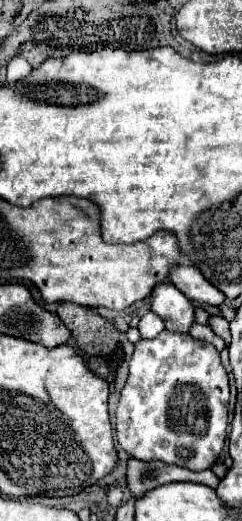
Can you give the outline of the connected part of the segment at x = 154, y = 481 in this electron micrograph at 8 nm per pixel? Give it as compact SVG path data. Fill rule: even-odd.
M132 458L128 460L128 488L134 498L172 482L196 482L210 488L218 486L218 478L212 470L194 472L184 470L182 466L168 466L162 462L140 462Z

